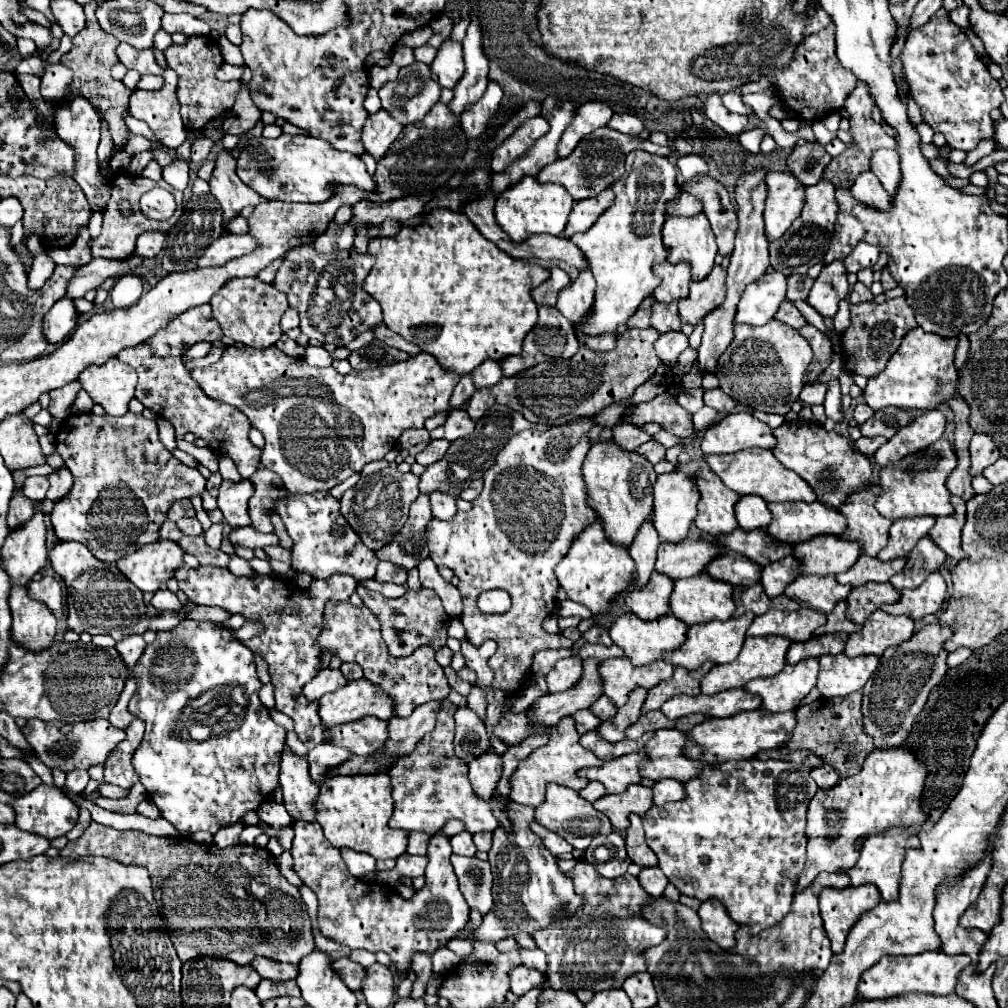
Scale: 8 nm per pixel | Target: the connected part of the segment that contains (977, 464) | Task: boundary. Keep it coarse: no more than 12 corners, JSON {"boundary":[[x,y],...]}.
{"boundary":[[976,433],[970,441],[972,475],[1000,457],[990,433]]}

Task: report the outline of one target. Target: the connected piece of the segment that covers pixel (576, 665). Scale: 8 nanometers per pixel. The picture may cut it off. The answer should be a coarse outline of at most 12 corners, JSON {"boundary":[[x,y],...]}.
{"boundary":[[578,655],[560,659],[546,675],[550,693],[570,689],[582,673]]}

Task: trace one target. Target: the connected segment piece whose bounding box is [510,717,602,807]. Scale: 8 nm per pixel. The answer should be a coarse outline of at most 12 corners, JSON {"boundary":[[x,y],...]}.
{"boundary":[[572,717],[550,728],[510,777],[510,799],[540,805],[546,783],[584,789],[602,761],[578,743]]}

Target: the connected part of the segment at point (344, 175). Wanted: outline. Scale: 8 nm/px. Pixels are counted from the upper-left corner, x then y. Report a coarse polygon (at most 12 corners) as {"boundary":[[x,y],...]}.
{"boundary":[[252,137],[238,177],[264,199],[320,203],[330,183],[374,189],[324,139]]}

